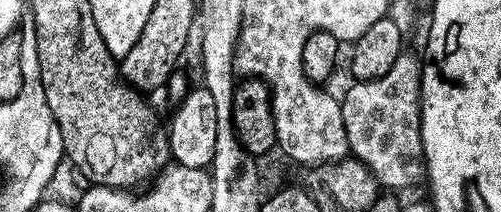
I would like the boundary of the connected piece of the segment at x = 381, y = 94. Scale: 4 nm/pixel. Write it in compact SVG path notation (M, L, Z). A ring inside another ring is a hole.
M403 52L384 76L367 82L354 82L340 98L344 132L348 136L349 153L365 164L379 187L390 192L406 190L426 178L426 158L422 154L422 68L423 63L410 52Z

